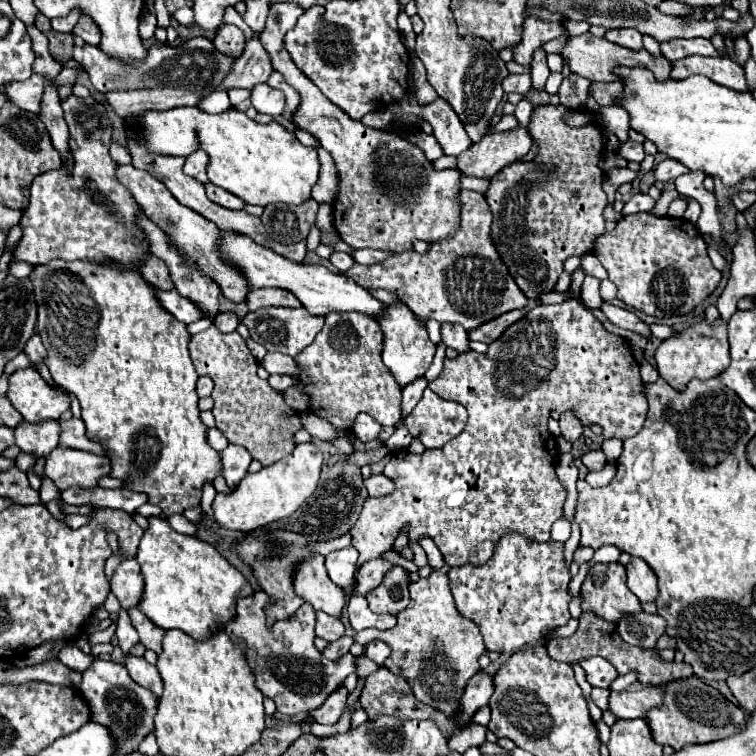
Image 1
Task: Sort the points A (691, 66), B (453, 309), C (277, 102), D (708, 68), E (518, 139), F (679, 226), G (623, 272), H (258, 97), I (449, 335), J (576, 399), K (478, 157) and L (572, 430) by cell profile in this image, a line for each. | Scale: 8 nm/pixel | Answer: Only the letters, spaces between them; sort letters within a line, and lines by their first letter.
A D
B
C H
E K
F G
I
J
L

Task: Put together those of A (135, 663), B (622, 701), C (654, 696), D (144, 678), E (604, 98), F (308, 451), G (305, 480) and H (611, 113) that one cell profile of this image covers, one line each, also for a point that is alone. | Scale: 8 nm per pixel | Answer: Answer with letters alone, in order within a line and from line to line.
A D
B C
E
F G
H

